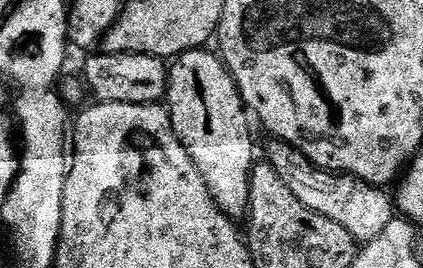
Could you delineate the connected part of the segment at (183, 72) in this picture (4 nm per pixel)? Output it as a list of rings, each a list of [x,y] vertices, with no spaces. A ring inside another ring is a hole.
[[[207,47],[194,49],[188,53],[182,53],[170,62],[165,108],[171,115],[173,131],[177,139],[185,147],[189,159],[193,159],[197,171],[201,171],[201,179],[205,179],[205,187],[209,187],[209,195],[213,195],[217,207],[221,207],[226,217],[243,219],[246,218],[249,207],[249,179],[257,161],[255,141],[251,138],[251,125],[247,122],[249,110],[243,103],[243,96],[235,86],[231,72],[223,64],[222,56],[214,52],[211,54],[211,51]]]

